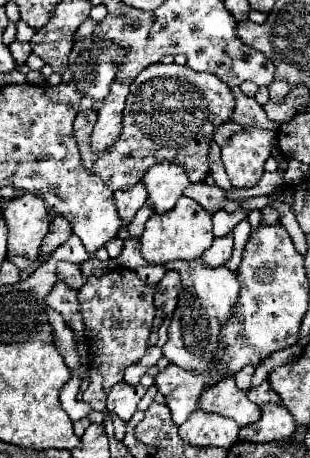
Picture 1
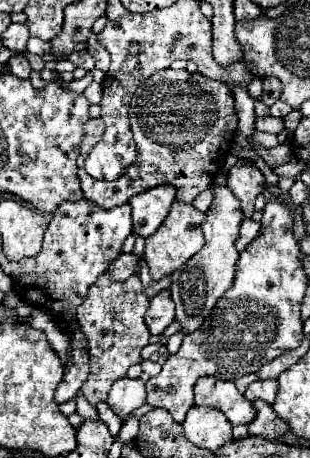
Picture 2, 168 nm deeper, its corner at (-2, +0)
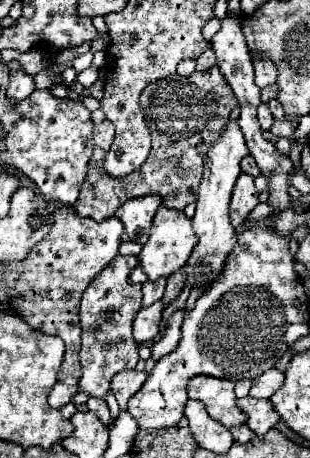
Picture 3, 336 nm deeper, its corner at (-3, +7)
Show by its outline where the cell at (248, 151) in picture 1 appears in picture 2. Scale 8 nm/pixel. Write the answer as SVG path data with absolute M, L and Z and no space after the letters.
M236 165L228 171L228 183L232 193L242 201L244 217L252 217L254 213L254 199L264 191L264 175L260 169L250 165Z

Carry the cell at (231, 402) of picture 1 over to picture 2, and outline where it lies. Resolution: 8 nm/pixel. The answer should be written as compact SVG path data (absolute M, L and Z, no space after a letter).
M200 377L196 381L194 403L222 411L232 425L248 425L256 417L256 409L238 393L236 385L216 377Z

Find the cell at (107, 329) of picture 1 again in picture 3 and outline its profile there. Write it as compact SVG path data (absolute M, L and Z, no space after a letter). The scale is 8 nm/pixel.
M117 256L105 270L101 270L95 280L89 284L89 288L83 292L81 298L81 328L83 328L83 344L81 344L81 380L79 380L79 392L85 392L89 396L105 398L111 386L111 378L121 372L135 368L139 362L139 344L133 340L131 324L135 314L141 308L141 284L131 282L131 272L137 266L137 256Z

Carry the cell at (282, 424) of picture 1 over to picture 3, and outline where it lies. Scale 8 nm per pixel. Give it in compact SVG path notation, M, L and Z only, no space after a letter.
M239 398L237 406L247 414L247 424L255 434L265 434L281 420L281 416L275 412L271 400L259 400L259 398Z

